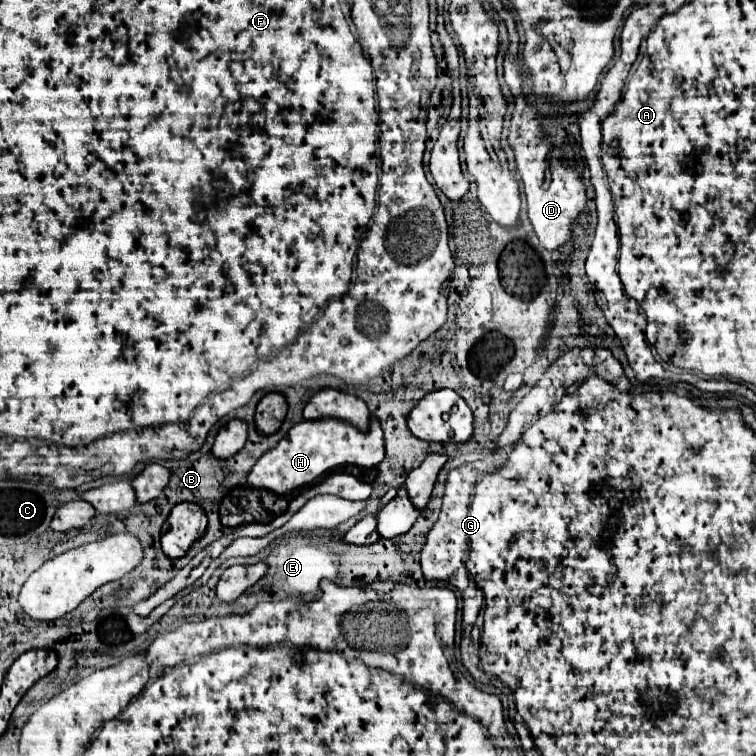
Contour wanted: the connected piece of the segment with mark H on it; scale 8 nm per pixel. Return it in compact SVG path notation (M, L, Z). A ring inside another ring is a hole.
M371 417L369 431L363 433L349 423L339 419L315 419L301 421L293 429L289 429L289 439L279 441L277 447L267 451L255 463L255 469L247 475L247 485L251 489L269 489L273 493L285 495L297 487L313 483L325 471L335 469L339 465L359 465L359 467L375 467L385 457L385 441L383 429L377 417Z

